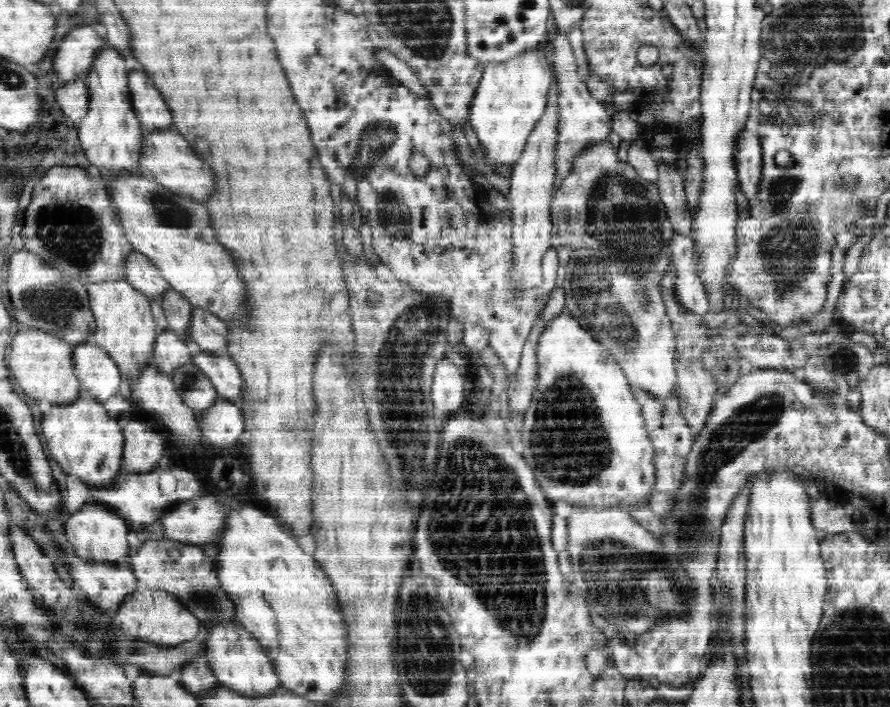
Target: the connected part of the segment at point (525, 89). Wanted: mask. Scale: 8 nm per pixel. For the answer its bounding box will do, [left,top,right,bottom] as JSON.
[469,40,552,166]

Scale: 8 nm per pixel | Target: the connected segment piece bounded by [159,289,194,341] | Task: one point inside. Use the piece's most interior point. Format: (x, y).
(178, 310)

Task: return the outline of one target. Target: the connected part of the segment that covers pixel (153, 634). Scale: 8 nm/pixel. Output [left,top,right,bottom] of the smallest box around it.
[112,589,200,647]

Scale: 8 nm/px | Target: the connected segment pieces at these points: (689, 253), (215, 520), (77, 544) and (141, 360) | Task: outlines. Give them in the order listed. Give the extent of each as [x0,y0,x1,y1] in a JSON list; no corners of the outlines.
[[671,235,709,316],[160,496,226,546],[62,504,130,563],[87,278,156,382]]

